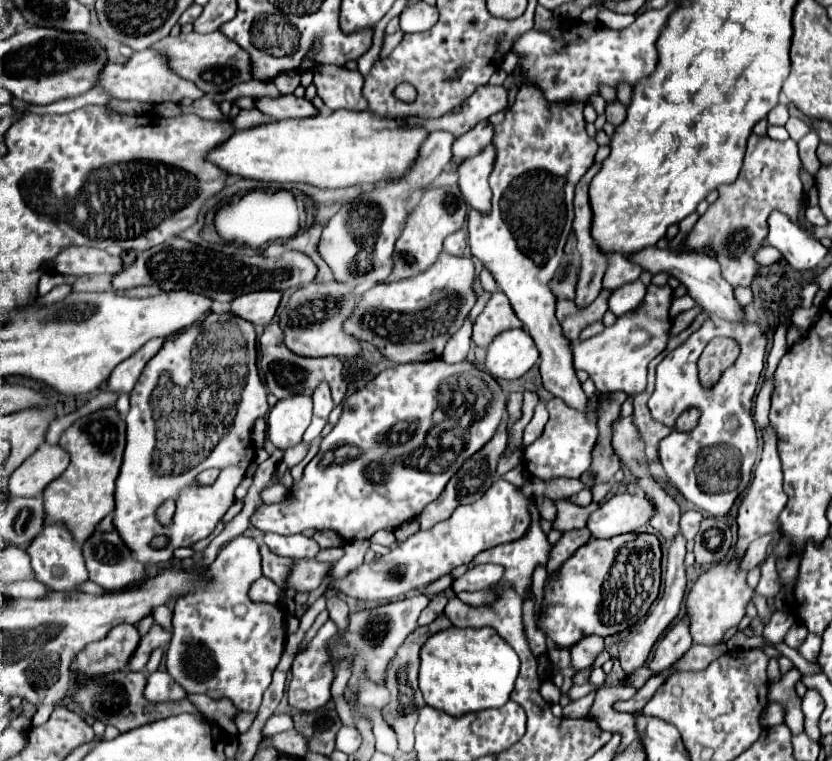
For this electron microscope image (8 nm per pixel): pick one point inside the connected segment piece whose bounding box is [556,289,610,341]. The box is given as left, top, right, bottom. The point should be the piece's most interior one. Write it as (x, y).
(573, 320)

